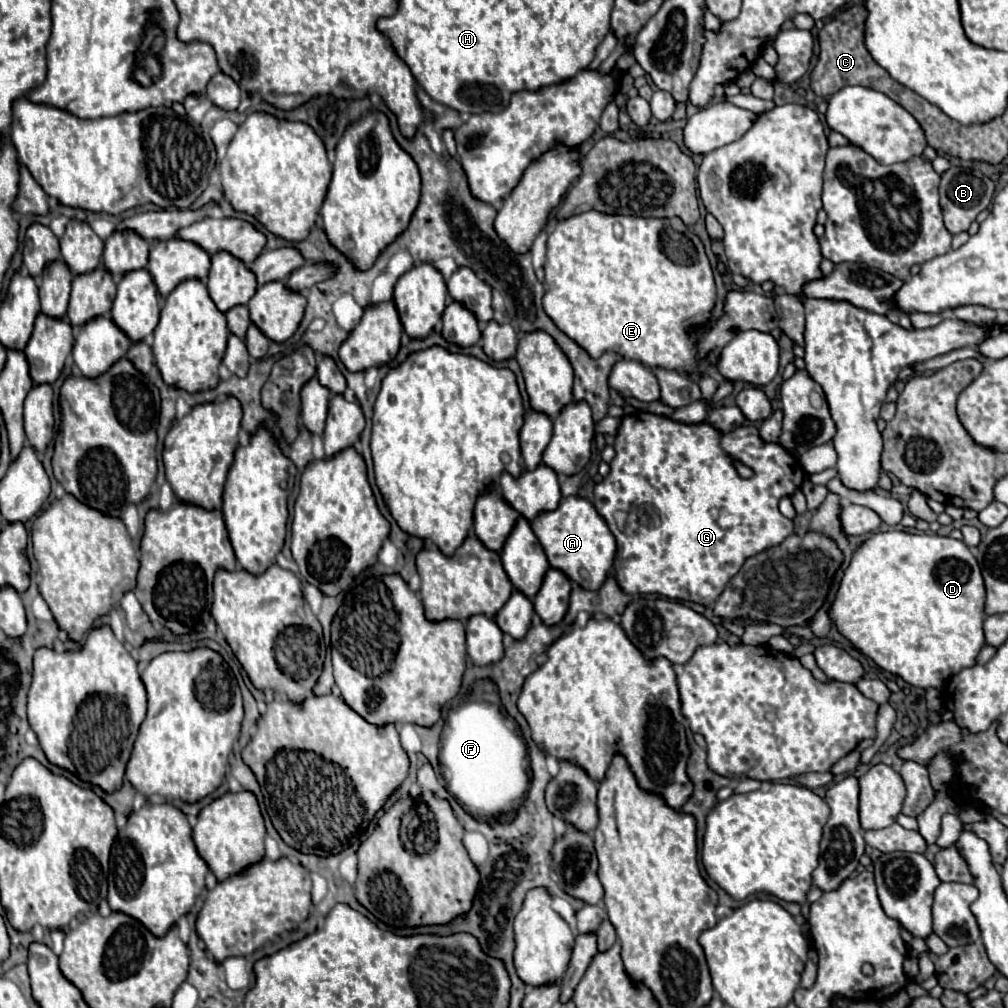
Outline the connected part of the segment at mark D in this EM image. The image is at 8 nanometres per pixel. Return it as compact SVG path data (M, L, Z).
M888 531L888 533L876 533L872 535L868 541L862 543L862 547L858 547L854 551L852 563L850 567L844 571L842 577L842 585L838 589L838 595L830 607L830 617L836 621L838 631L848 637L856 649L860 649L864 655L872 657L874 663L894 675L900 675L906 683L920 687L920 689L942 689L948 685L950 677L954 677L954 673L966 669L966 667L974 667L976 665L976 657L980 653L980 649L984 647L986 639L984 639L984 631L982 631L982 623L984 623L984 599L986 599L986 589L984 589L984 579L982 579L982 571L978 561L974 559L974 555L970 553L970 549L952 537L942 537L938 533L908 533L908 531Z

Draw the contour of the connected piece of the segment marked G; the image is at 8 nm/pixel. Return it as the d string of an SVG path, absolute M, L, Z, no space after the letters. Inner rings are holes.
M634 411L630 415L624 415L620 421L620 429L614 441L614 451L616 457L610 463L610 473L604 477L602 483L598 483L594 487L594 507L598 509L598 513L606 519L612 535L616 537L616 559L614 559L614 579L618 581L618 585L626 591L626 593L660 593L668 599L676 599L676 601L694 601L706 607L712 607L712 603L718 599L718 595L724 591L726 583L738 573L738 569L742 567L742 563L752 557L754 553L762 553L764 549L770 549L774 545L780 545L788 535L794 533L794 525L792 519L784 517L778 511L778 501L786 495L792 495L804 481L804 469L800 465L800 461L786 451L780 443L766 443L758 429L754 425L740 425L738 429L732 429L730 433L722 433L718 429L714 429L710 423L702 421L698 425L688 425L688 423L680 423L674 421L670 417L662 417L656 413L648 413L648 411ZM734 461L740 461L742 465L750 467L754 471L754 475L750 479L742 479L734 467ZM618 513L624 513L626 519L622 521L618 517Z

